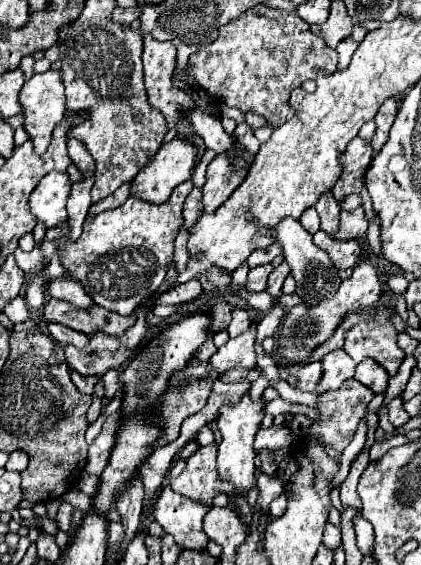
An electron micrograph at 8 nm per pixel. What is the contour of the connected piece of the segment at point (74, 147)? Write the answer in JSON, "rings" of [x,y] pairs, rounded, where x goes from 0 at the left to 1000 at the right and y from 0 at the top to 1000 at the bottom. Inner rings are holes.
{"rings":[[[164,244],[159,264],[173,288],[185,296],[197,312],[223,312],[226,287],[195,251]]]}

